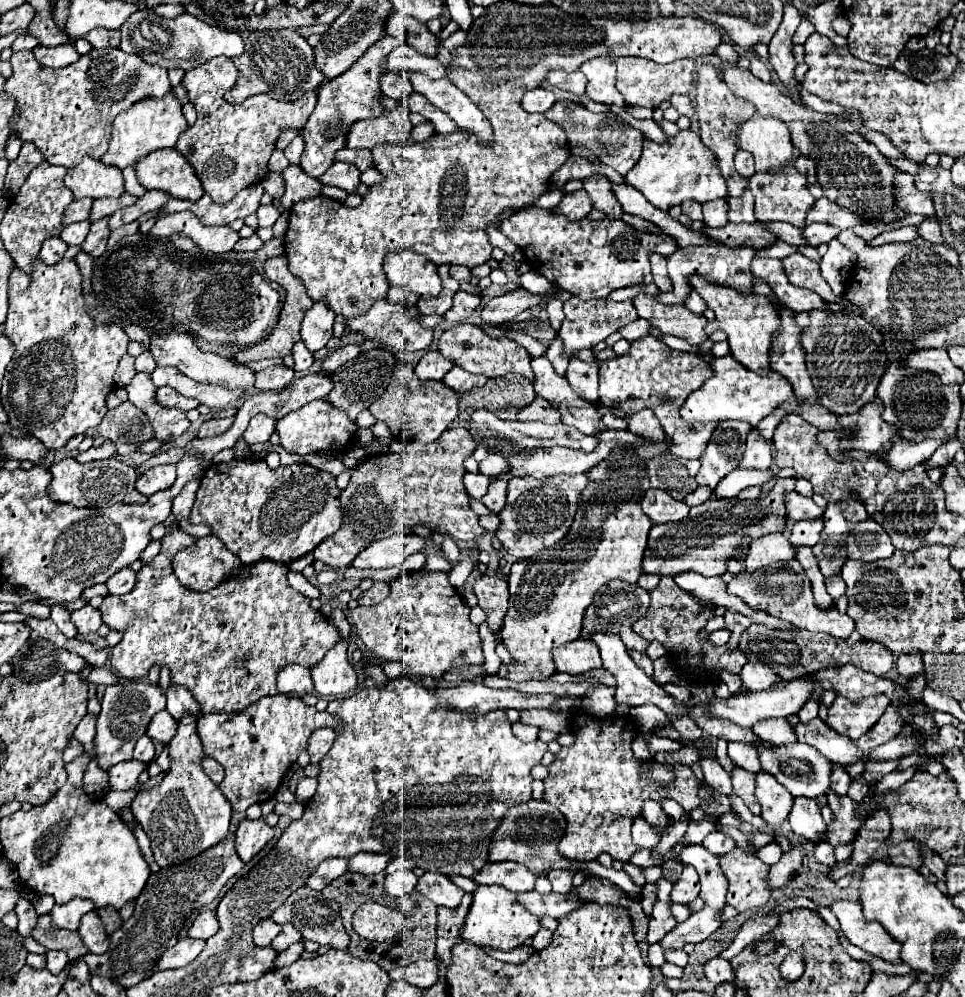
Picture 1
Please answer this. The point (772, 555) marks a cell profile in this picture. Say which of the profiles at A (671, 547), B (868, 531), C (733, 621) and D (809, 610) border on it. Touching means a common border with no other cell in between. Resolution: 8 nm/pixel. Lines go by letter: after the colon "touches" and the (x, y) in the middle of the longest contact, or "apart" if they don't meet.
A: touches (766, 534)
B: apart
C: apart
D: touches (769, 564)

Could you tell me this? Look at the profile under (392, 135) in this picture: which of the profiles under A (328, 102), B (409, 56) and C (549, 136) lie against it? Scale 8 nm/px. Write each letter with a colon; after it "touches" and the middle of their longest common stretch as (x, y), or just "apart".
A: touches (358, 120)
B: apart
C: touches (390, 143)

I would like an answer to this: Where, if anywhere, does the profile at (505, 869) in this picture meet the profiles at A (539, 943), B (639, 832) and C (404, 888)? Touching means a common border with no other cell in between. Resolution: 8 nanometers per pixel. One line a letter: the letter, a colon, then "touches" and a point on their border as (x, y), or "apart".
A: apart
B: apart
C: apart

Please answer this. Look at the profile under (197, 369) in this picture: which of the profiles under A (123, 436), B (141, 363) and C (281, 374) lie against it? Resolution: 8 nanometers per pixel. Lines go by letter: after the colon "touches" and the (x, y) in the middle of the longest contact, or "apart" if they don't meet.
A: apart
B: touches (153, 358)
C: touches (255, 381)

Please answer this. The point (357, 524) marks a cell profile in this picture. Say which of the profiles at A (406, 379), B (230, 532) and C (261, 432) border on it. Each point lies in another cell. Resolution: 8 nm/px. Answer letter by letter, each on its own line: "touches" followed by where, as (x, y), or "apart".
A: touches (427, 443)
B: touches (341, 522)
C: apart

